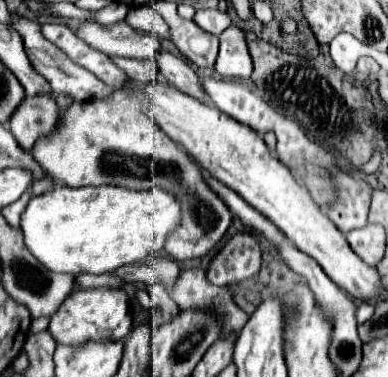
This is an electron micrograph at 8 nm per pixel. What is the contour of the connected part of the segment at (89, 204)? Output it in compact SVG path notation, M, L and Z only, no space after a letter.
M56 187L50 193L32 197L22 213L24 243L42 265L56 273L110 273L130 263L146 263L150 257L162 255L164 243L182 223L182 209L176 197L166 189L130 189L130 187Z

